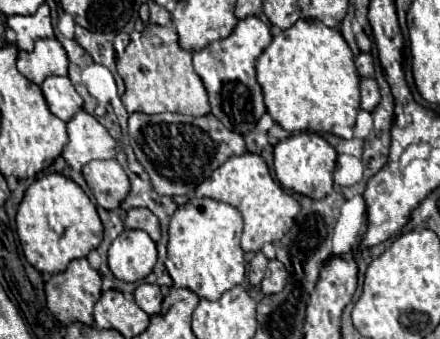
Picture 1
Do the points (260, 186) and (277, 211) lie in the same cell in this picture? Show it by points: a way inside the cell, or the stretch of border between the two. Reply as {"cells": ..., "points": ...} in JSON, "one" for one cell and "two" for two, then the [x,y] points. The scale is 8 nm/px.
{"cells":"one","points":[[272,202]]}

